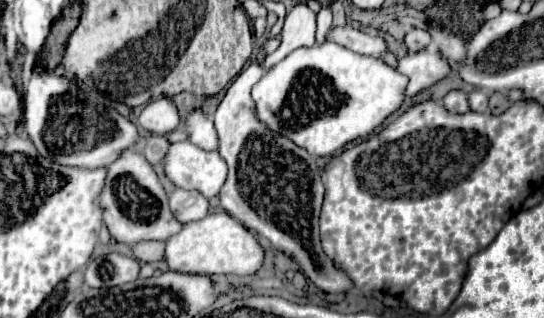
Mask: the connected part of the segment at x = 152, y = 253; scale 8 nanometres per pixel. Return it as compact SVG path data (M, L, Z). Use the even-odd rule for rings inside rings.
M144 241L144 243L136 243L132 247L134 257L140 263L158 263L158 261L164 261L164 249L166 249L164 241Z

